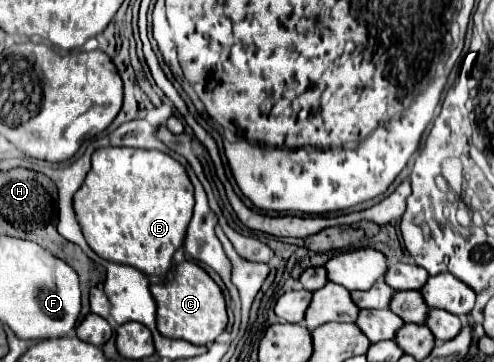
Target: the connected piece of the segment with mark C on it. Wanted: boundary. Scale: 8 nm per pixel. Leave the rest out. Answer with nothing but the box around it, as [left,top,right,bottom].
[151,261,227,345]

